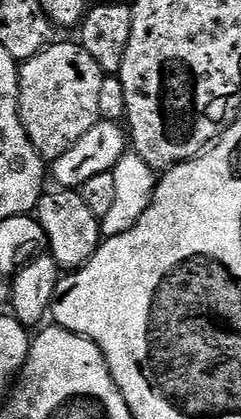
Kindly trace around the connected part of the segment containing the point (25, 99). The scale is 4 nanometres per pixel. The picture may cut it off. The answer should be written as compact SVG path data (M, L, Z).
M57 40L38 56L20 66L20 115L22 124L41 158L54 160L78 144L101 121L98 92L102 92L103 68L90 52L75 41Z

